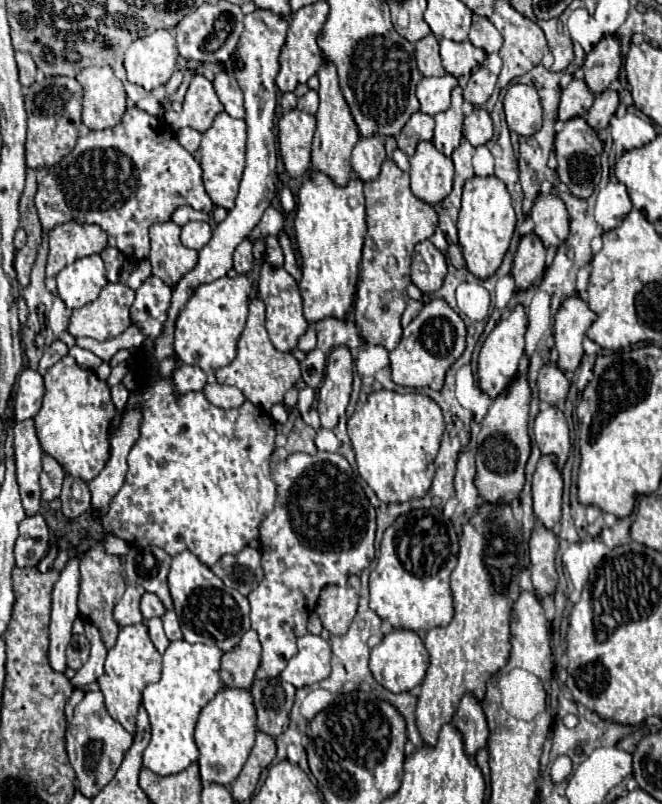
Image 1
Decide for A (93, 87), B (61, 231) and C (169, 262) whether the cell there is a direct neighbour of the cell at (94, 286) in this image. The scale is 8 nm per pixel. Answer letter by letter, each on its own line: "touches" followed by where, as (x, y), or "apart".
A: apart
B: touches (77, 259)
C: apart

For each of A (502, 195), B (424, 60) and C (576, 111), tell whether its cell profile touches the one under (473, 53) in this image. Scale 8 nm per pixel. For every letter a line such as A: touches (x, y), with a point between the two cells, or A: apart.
A: apart
B: touches (440, 57)
C: apart

